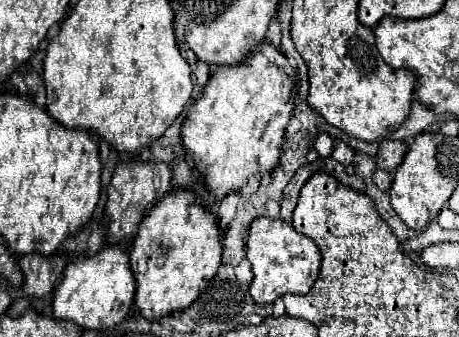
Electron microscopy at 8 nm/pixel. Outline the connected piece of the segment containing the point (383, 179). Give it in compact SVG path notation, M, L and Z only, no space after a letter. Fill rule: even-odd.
M375 170L373 182L375 182L375 186L379 190L389 190L389 186L391 186L391 174L385 172L385 170Z

